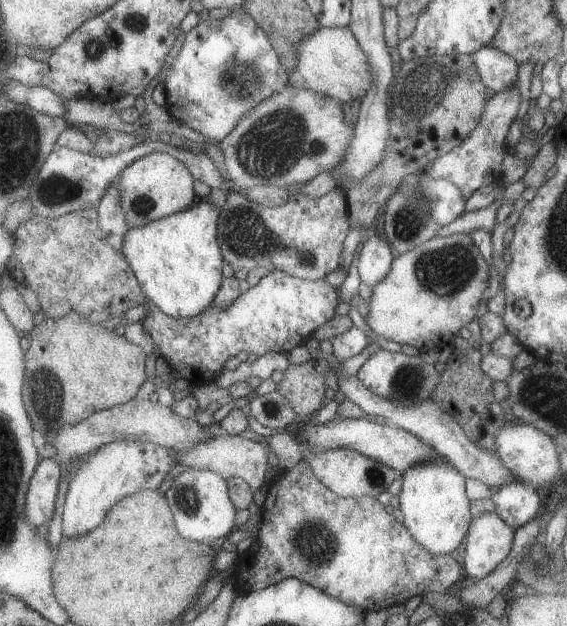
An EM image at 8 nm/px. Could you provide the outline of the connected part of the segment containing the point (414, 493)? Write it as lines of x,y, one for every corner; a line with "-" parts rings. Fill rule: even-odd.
430,458
414,464
402,473
399,509
403,513
403,524
410,535
433,556
452,554
464,539
470,519
468,505
470,500
465,494
465,477
446,459

